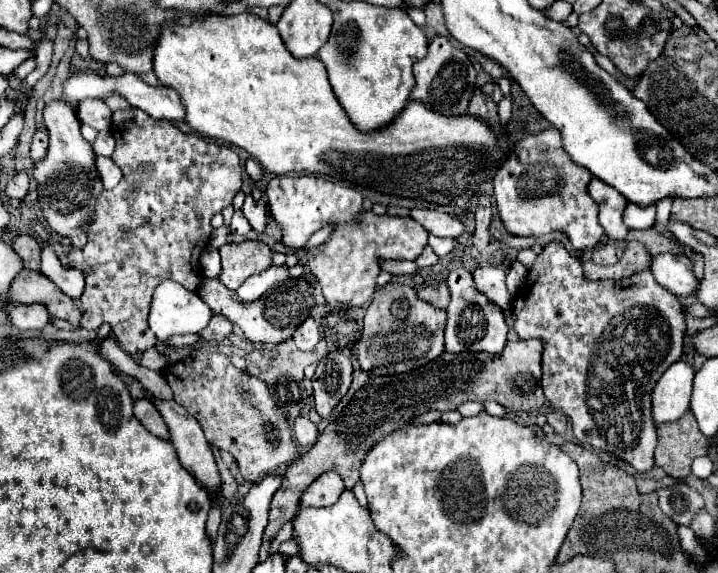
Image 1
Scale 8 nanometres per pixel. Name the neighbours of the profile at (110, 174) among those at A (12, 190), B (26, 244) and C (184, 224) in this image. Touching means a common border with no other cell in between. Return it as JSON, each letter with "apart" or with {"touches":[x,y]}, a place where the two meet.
{"A":"apart","B":"apart","C":{"touches":[120,170]}}

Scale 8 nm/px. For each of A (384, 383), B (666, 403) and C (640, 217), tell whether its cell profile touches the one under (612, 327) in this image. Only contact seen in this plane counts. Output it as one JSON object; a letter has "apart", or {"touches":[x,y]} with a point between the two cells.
{"A":{"touches":[541,362]},"B":{"touches":[653,388]},"C":"apart"}

